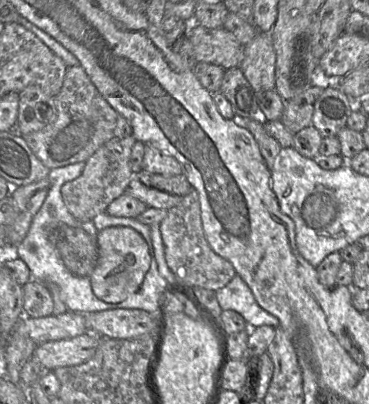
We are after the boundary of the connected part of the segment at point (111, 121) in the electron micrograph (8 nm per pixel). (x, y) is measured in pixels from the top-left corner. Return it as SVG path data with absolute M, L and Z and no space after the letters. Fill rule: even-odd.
M80 65L67 67L62 88L54 98L55 120L43 129L23 136L31 151L49 170L86 162L103 144L132 133L126 118L102 97Z

